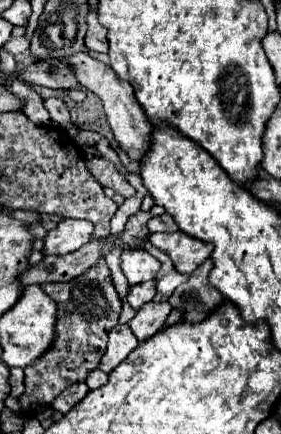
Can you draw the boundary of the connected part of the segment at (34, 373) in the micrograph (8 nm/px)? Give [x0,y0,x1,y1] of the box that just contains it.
[18,257,122,413]

